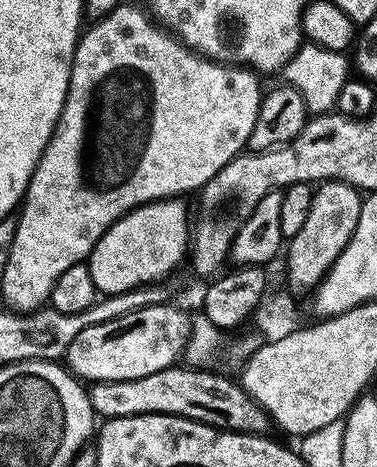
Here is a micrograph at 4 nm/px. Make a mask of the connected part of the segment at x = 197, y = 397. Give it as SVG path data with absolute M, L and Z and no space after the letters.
M175 364L166 370L155 371L144 378L119 380L106 383L97 381L88 390L93 413L103 419L132 417L144 413L166 413L168 416L184 417L200 421L211 428L225 432L245 432L261 435L270 426L267 413L249 398L235 379L216 376L200 368Z

